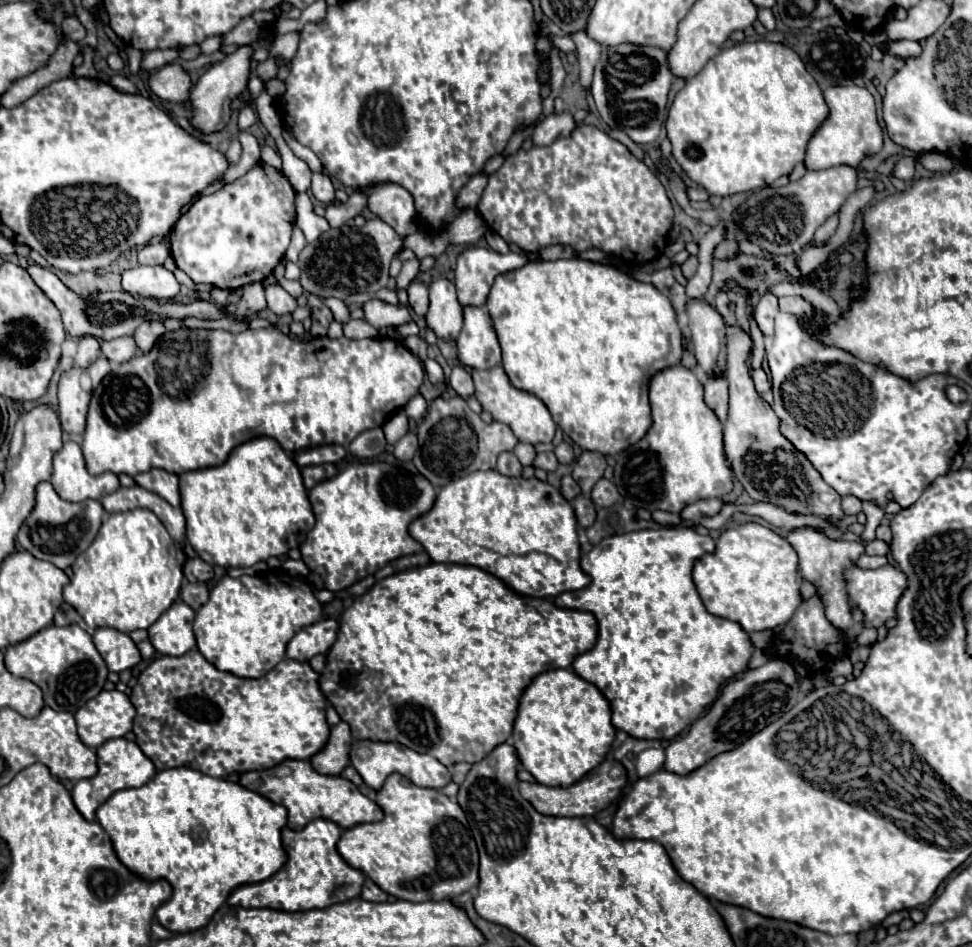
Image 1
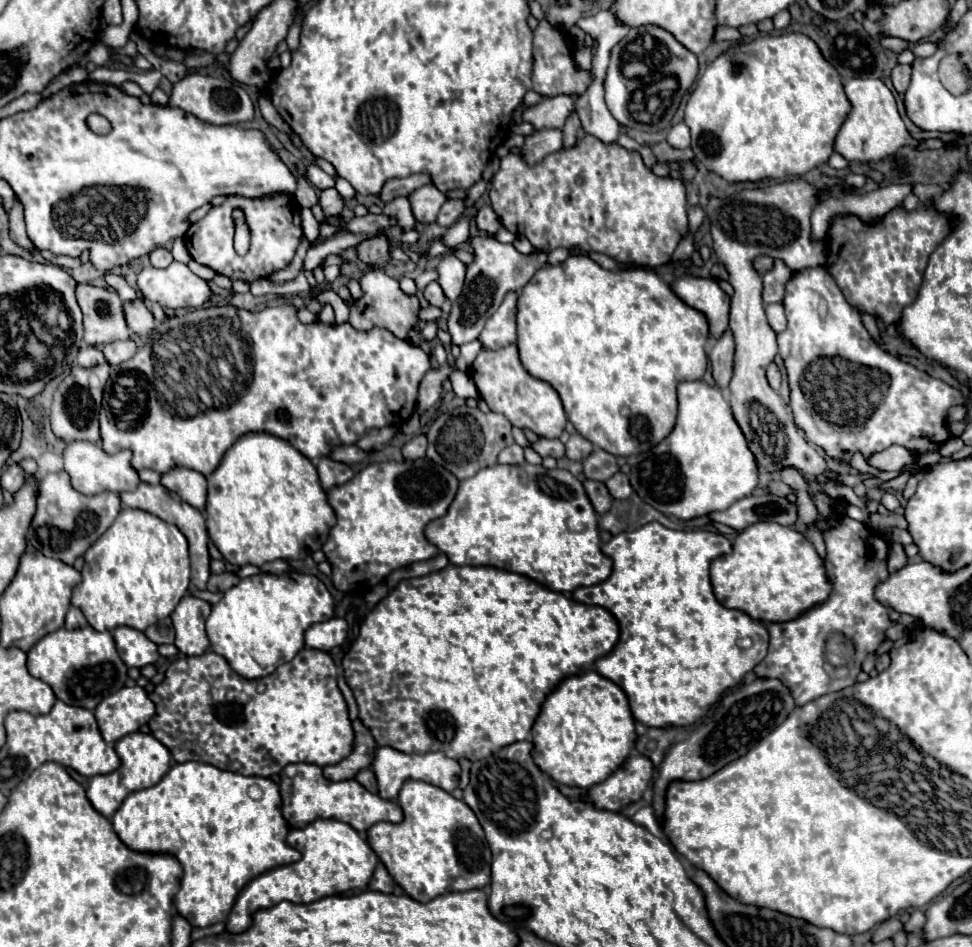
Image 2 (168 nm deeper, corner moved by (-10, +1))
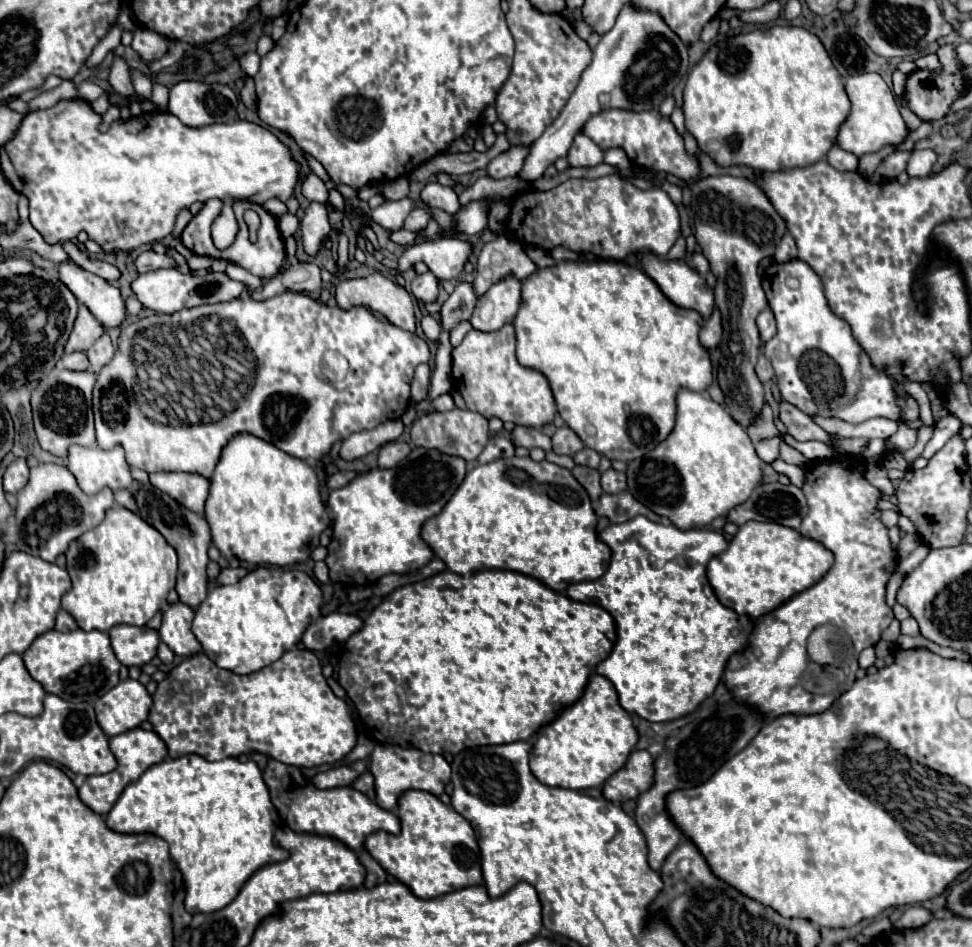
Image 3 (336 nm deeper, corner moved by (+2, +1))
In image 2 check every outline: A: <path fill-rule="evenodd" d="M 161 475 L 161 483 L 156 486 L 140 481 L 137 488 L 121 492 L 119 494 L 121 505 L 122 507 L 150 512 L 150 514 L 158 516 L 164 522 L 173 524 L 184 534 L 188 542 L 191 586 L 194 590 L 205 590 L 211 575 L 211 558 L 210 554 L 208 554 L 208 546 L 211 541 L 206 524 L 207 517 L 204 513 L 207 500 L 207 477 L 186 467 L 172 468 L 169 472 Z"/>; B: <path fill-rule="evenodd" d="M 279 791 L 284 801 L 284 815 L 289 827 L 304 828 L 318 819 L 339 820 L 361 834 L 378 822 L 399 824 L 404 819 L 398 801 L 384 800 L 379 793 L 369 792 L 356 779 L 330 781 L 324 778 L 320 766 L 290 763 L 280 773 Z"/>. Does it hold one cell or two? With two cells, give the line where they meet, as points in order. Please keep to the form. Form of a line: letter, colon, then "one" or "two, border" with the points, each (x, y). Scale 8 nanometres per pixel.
A: two, border (161, 482), (170, 491), (176, 493), (193, 507), (203, 512)
B: one

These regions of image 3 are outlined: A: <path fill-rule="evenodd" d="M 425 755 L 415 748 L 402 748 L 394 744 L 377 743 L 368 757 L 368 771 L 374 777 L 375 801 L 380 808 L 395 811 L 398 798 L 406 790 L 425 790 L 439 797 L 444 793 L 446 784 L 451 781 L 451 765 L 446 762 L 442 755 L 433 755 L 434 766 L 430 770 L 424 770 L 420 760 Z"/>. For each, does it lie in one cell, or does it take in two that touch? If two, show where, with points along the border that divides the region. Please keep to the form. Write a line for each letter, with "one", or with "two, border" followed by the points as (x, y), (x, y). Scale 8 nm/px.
A: one

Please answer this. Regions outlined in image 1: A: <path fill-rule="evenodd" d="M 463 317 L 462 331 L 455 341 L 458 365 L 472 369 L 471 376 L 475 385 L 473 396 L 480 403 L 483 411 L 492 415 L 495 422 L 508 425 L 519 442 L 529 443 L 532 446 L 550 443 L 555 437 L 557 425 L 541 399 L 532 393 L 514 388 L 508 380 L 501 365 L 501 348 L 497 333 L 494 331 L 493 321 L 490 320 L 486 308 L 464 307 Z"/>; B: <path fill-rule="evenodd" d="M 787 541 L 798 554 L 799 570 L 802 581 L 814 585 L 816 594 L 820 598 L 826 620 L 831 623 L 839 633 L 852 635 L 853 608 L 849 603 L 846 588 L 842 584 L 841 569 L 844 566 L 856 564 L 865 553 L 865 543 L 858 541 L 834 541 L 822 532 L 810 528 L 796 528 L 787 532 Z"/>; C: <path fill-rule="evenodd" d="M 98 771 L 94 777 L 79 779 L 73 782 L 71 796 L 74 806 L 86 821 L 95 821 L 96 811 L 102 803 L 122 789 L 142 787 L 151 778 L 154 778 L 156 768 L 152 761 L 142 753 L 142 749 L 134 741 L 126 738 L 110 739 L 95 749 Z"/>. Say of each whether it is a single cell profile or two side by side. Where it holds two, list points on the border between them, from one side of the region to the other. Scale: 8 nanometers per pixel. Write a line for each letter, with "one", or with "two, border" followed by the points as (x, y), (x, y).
A: two, border (500, 364), (498, 363), (486, 369), (472, 369)
B: one
C: one

